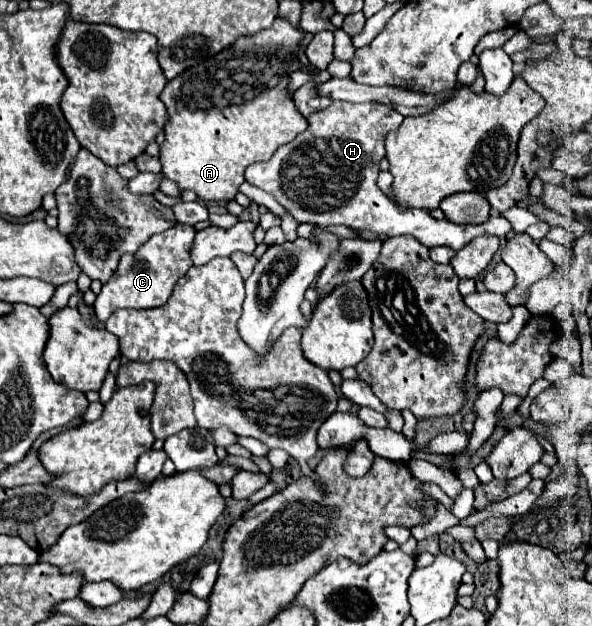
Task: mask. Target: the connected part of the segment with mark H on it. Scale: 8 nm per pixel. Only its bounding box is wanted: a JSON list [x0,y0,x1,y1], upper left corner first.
[246,102,512,250]

